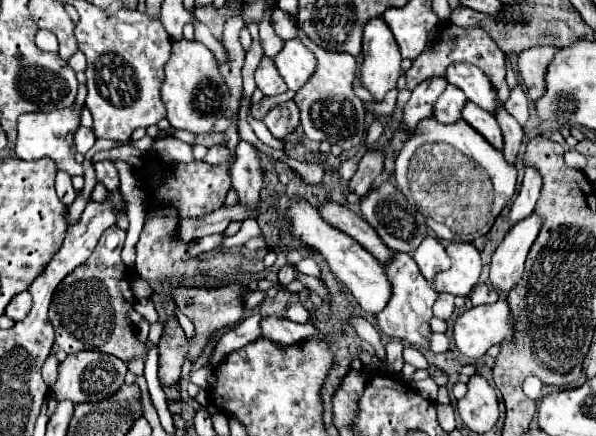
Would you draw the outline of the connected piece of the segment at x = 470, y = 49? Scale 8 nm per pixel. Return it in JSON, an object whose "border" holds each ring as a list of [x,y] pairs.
{"border":[[[451,23],[447,25],[447,31],[443,31],[441,41],[437,41],[435,47],[425,49],[411,65],[411,69],[405,71],[407,77],[407,87],[413,89],[417,83],[425,81],[427,77],[443,77],[447,65],[451,65],[453,61],[467,61],[471,65],[477,65],[481,71],[485,71],[485,75],[493,81],[493,85],[499,91],[501,101],[507,101],[509,97],[509,87],[505,83],[505,55],[499,51],[499,47],[495,45],[495,41],[485,33],[485,31],[469,31],[467,35],[463,35],[463,31],[459,31],[457,27],[453,27]]]}

